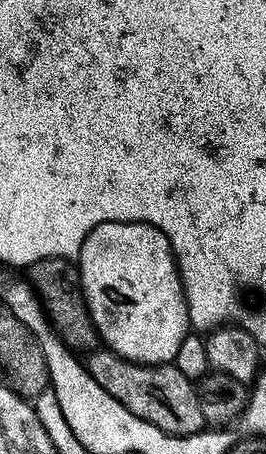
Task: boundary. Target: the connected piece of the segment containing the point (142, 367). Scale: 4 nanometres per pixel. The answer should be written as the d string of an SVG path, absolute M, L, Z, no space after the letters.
M100 348L86 355L85 365L93 380L97 380L97 384L101 384L101 388L105 388L105 392L117 400L117 404L129 408L133 416L141 416L141 420L161 428L161 432L175 434L180 438L204 429L196 383L181 376L174 364L148 366L141 362L131 362L112 350Z

